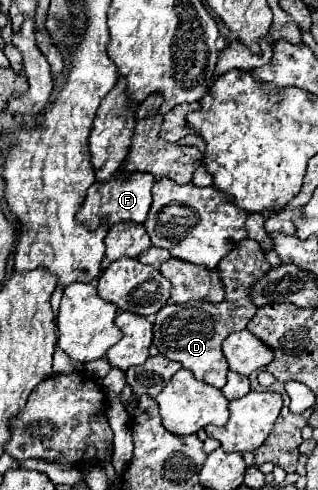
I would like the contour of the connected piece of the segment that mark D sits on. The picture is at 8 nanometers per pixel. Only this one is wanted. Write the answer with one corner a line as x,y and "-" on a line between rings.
243,240
237,244
237,248
223,258
223,262
217,266
221,282
225,286
225,300
219,304
207,304
207,302
187,302
187,304
175,304
169,302
155,314
153,322
153,344
159,348
159,352
179,362
185,370
193,372
197,380
203,380
215,388
223,388
227,382
227,360
221,352
221,342
231,334
245,330
247,322
255,316
257,308
251,302
249,288
265,276
265,272
271,268
265,260
265,254
261,252
259,244
255,240

